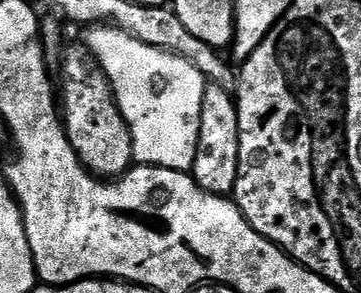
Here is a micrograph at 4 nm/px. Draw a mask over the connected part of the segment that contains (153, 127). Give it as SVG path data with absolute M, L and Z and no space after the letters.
M95 24L84 44L100 63L104 75L110 80L114 102L120 107L130 128L134 144L134 160L138 165L155 165L161 169L175 169L181 173L193 170L196 147L200 139L200 107L208 81L192 62L176 52L167 52L156 46L146 45L122 29L109 24Z

